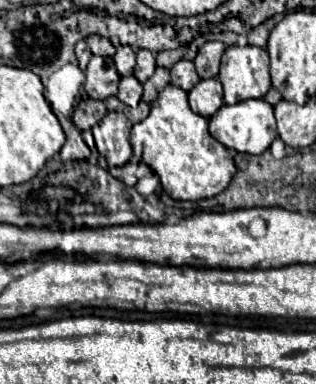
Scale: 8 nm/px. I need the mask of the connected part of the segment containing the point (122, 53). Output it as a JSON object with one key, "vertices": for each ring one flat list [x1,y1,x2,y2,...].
{"vertices":[[119,46,116,48,115,66,117,66,117,72,121,76,131,76,133,74,133,68,135,68,135,50,131,46]]}

